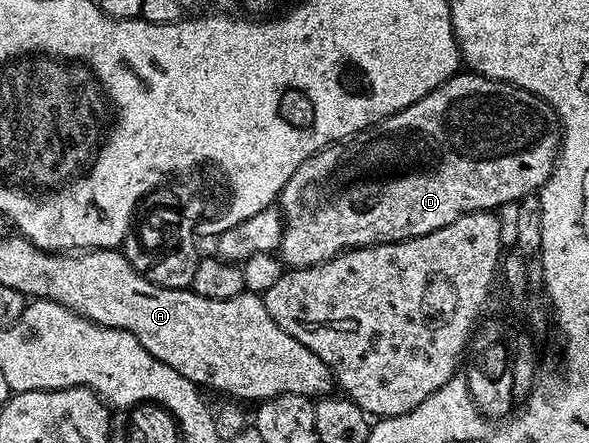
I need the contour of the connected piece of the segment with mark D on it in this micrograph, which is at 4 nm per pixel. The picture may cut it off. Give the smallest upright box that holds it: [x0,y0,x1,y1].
[279,71,561,269]

